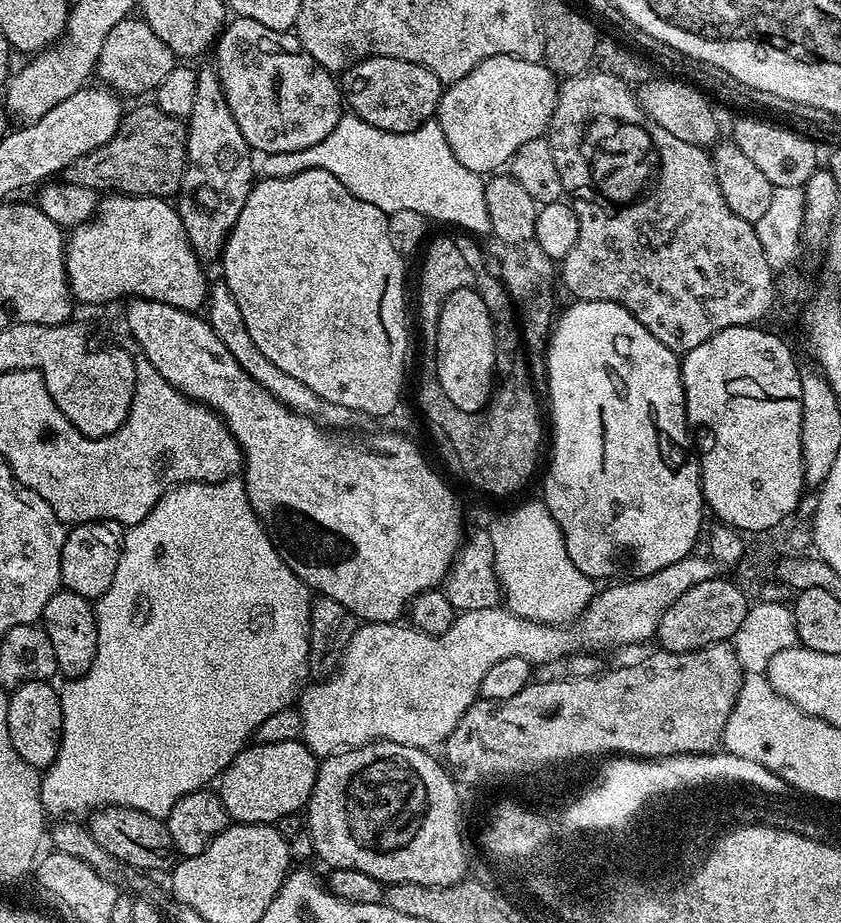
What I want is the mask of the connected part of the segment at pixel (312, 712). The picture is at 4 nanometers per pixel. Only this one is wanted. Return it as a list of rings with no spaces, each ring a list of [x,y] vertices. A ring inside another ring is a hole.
[[[693,554],[686,558],[682,558],[682,562],[674,562],[670,566],[666,566],[657,572],[649,572],[641,575],[639,577],[641,580],[628,580],[625,584],[612,584],[605,592],[597,591],[586,606],[586,610],[583,614],[576,617],[575,621],[567,626],[539,624],[533,620],[515,616],[515,614],[509,612],[507,607],[504,606],[487,608],[486,610],[474,610],[473,612],[461,612],[457,615],[456,621],[450,626],[450,630],[441,636],[431,636],[411,626],[405,626],[405,628],[403,628],[403,623],[400,622],[393,622],[391,624],[361,623],[353,634],[351,642],[348,643],[346,655],[343,657],[342,663],[337,667],[336,671],[331,673],[327,678],[321,679],[319,682],[312,682],[316,684],[310,685],[311,683],[309,683],[307,687],[299,693],[298,707],[300,709],[300,717],[302,718],[302,742],[315,756],[317,756],[317,758],[336,756],[339,752],[344,752],[348,748],[357,748],[363,744],[372,744],[376,740],[389,740],[390,742],[398,742],[399,744],[423,748],[425,750],[439,749],[444,741],[447,740],[448,735],[454,730],[454,726],[458,726],[458,722],[464,717],[466,710],[470,710],[470,706],[476,703],[480,696],[482,678],[486,678],[486,670],[490,670],[490,666],[494,666],[497,662],[502,662],[511,656],[520,656],[524,660],[527,660],[529,665],[539,666],[546,662],[550,662],[554,658],[570,656],[585,650],[600,650],[596,648],[620,648],[623,644],[640,644],[643,640],[648,639],[651,641],[653,637],[655,637],[658,626],[662,622],[662,614],[666,614],[666,610],[670,610],[670,606],[674,606],[674,602],[678,602],[678,598],[682,598],[682,594],[686,594],[686,590],[690,590],[694,586],[698,586],[707,580],[717,579],[718,572],[716,572],[716,568],[718,569],[717,561],[713,560],[711,556],[707,554],[701,554],[701,556],[699,556],[699,554]]]

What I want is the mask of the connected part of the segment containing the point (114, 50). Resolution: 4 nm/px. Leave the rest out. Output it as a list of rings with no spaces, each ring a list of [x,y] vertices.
[[[129,18],[118,22],[110,34],[106,34],[106,42],[102,42],[102,54],[98,58],[96,67],[98,76],[101,76],[103,83],[117,94],[128,96],[140,96],[143,92],[155,93],[156,87],[170,74],[170,70],[177,67],[178,58],[150,30],[150,26],[143,18]]]

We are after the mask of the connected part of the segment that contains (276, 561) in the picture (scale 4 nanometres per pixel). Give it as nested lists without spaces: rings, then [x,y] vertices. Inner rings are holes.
[[[229,478],[219,480],[216,484],[205,484],[204,482],[177,484],[176,487],[169,488],[164,493],[164,497],[154,506],[154,510],[150,510],[150,514],[146,514],[146,518],[142,518],[142,522],[131,525],[125,531],[124,549],[118,558],[118,570],[114,570],[114,582],[110,582],[110,590],[106,590],[106,594],[102,594],[94,604],[96,629],[98,630],[98,650],[94,654],[94,662],[90,666],[90,670],[86,670],[84,676],[69,679],[67,681],[68,685],[62,688],[60,692],[60,705],[62,706],[62,738],[60,739],[60,749],[54,758],[54,762],[43,773],[40,782],[40,797],[44,803],[45,813],[49,817],[56,816],[52,818],[80,818],[83,812],[88,814],[93,810],[99,810],[105,806],[115,806],[117,808],[137,808],[151,816],[166,818],[170,814],[170,810],[174,810],[174,802],[178,802],[182,797],[191,792],[199,792],[207,789],[211,785],[208,783],[211,780],[213,783],[219,777],[220,773],[225,772],[230,766],[232,759],[255,737],[258,726],[262,726],[262,722],[266,722],[266,718],[278,714],[282,709],[289,707],[297,699],[298,689],[305,683],[304,675],[307,677],[310,672],[308,652],[312,648],[310,634],[312,633],[313,599],[313,593],[310,591],[308,585],[298,579],[294,574],[294,570],[290,570],[290,566],[286,566],[286,562],[278,554],[276,547],[272,545],[272,540],[268,537],[268,531],[265,530],[263,522],[257,518],[248,501],[243,479]]]

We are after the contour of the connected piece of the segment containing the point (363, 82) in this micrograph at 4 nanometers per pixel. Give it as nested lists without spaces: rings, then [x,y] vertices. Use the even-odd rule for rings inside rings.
[[[371,56],[351,64],[342,73],[342,96],[347,107],[370,126],[387,132],[413,132],[436,115],[442,85],[426,66],[406,62],[402,58]]]

